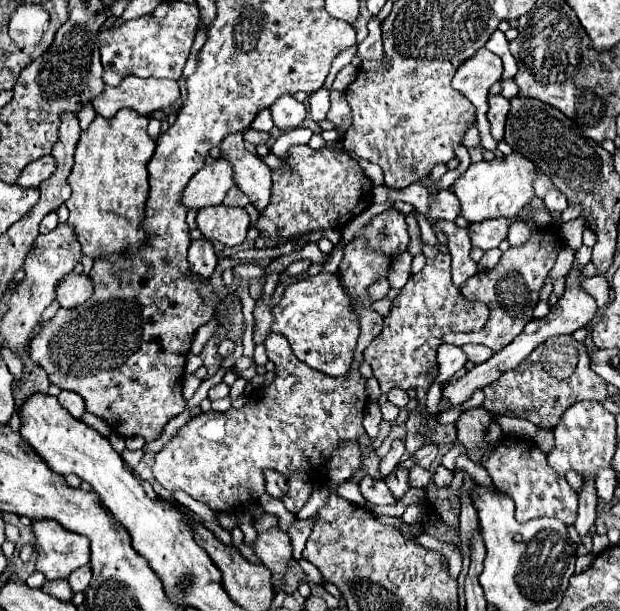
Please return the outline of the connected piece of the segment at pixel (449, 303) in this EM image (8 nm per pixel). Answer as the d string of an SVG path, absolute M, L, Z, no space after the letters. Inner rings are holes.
M437 253L435 257L427 257L425 267L411 275L407 285L399 291L399 295L393 299L391 303L391 313L385 317L383 323L383 331L379 337L375 337L375 341L371 341L371 345L365 349L365 361L369 361L373 375L379 381L380 389L383 394L388 393L388 390L399 387L399 389L417 389L417 399L419 411L427 411L425 409L425 397L427 397L427 389L431 385L429 381L429 369L435 365L435 351L437 347L443 343L441 337L445 333L461 333L461 331L479 331L485 321L489 317L489 309L485 303L481 301L467 301L459 289L453 285L451 281L451 255L449 253Z

